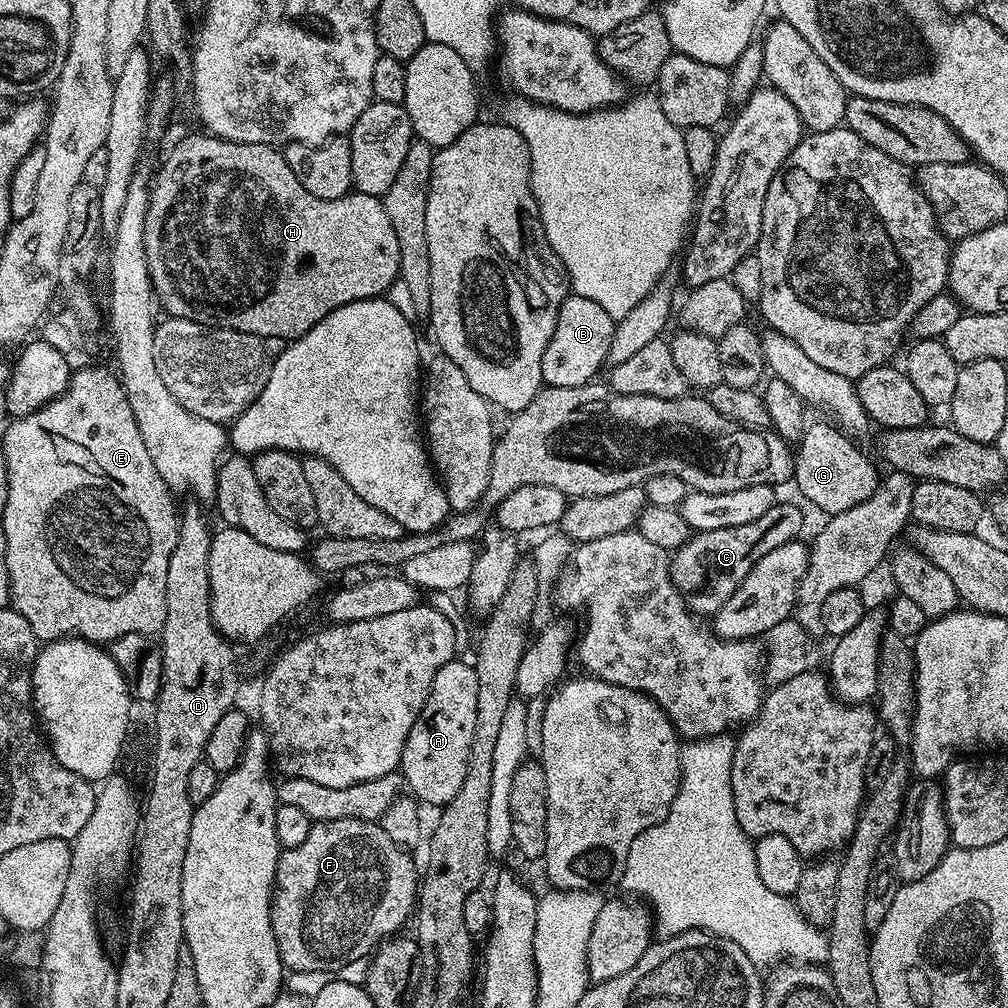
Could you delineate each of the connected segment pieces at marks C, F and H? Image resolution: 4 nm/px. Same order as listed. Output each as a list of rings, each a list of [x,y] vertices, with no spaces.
[[[777,502],[762,518],[746,522],[742,526],[722,530],[697,531],[689,535],[688,541],[675,549],[670,560],[672,581],[678,591],[683,592],[688,607],[701,618],[715,616],[719,608],[742,586],[746,574],[770,550],[778,550],[786,542],[797,539],[804,528],[804,512],[796,504]]]
[[[342,818],[341,820],[321,820],[313,823],[310,835],[306,842],[293,848],[281,851],[280,861],[276,863],[276,883],[272,889],[272,929],[274,938],[278,942],[280,957],[285,969],[293,972],[335,972],[342,966],[350,966],[350,962],[363,960],[373,950],[380,947],[381,943],[395,937],[396,932],[404,923],[409,923],[418,899],[418,868],[411,860],[409,853],[397,845],[389,834],[380,828],[379,823],[370,820],[355,820]]]
[[[203,134],[203,135],[204,135],[204,136],[188,136],[188,137],[186,137],[186,138],[185,138],[185,140],[180,140],[180,141],[178,141],[178,142],[177,142],[177,144],[176,144],[176,145],[174,145],[174,146],[173,146],[173,148],[172,148],[172,153],[170,153],[170,154],[169,154],[169,156],[168,156],[168,157],[166,157],[166,158],[165,158],[165,160],[164,160],[164,165],[162,165],[162,166],[161,166],[161,168],[160,168],[160,173],[158,173],[158,174],[157,174],[157,176],[156,176],[156,180],[155,180],[155,176],[154,176],[154,183],[153,183],[153,184],[152,184],[152,185],[151,185],[151,188],[150,188],[150,197],[149,197],[149,199],[148,199],[148,213],[146,213],[146,215],[145,215],[145,222],[144,222],[144,249],[145,249],[145,250],[146,250],[146,266],[147,266],[147,267],[148,267],[148,269],[149,269],[149,270],[150,270],[150,282],[151,282],[151,283],[152,283],[152,291],[153,291],[153,292],[155,292],[155,293],[156,293],[156,299],[157,299],[157,301],[158,301],[158,304],[159,304],[159,307],[160,307],[160,308],[161,308],[161,309],[163,309],[163,311],[164,311],[164,308],[165,308],[165,310],[166,310],[166,311],[168,311],[168,313],[167,313],[167,315],[168,315],[168,316],[169,316],[169,317],[172,317],[172,318],[175,318],[175,319],[178,319],[178,320],[193,320],[193,322],[194,322],[194,323],[195,323],[195,324],[198,324],[198,325],[201,325],[201,326],[203,326],[203,327],[205,327],[205,328],[229,328],[229,329],[230,329],[230,330],[238,330],[238,331],[239,331],[239,332],[245,332],[245,333],[246,333],[246,334],[254,334],[254,335],[255,335],[255,336],[259,336],[259,337],[261,337],[261,338],[267,338],[267,339],[268,339],[268,340],[269,340],[269,341],[271,341],[271,340],[270,340],[270,339],[272,339],[272,340],[284,340],[284,341],[283,341],[283,342],[291,342],[291,341],[294,341],[294,340],[297,340],[297,339],[298,339],[298,337],[299,337],[299,336],[301,336],[301,335],[302,335],[302,334],[306,334],[306,333],[307,333],[307,332],[308,332],[308,331],[310,331],[310,329],[312,329],[312,328],[313,328],[313,327],[314,327],[314,326],[318,326],[318,322],[322,322],[322,318],[326,318],[326,314],[330,314],[330,313],[331,313],[331,312],[333,312],[333,311],[334,311],[334,310],[338,310],[338,306],[342,306],[342,305],[343,305],[343,304],[349,304],[349,303],[350,303],[350,302],[358,302],[358,301],[359,301],[359,300],[375,300],[375,299],[377,299],[377,298],[380,298],[380,297],[383,297],[383,296],[384,296],[384,295],[385,295],[385,292],[386,292],[386,291],[387,291],[387,289],[388,289],[388,287],[389,287],[389,286],[390,286],[390,285],[391,285],[391,284],[392,284],[392,283],[394,283],[394,281],[395,281],[395,280],[397,280],[397,278],[398,278],[398,277],[399,277],[399,274],[400,274],[400,255],[399,255],[399,254],[398,254],[398,238],[397,238],[397,236],[395,236],[395,235],[394,235],[394,226],[390,226],[390,218],[386,218],[386,210],[385,210],[385,209],[384,209],[384,201],[383,201],[383,199],[381,199],[381,197],[379,197],[379,196],[371,196],[371,195],[370,195],[370,194],[362,194],[362,193],[361,193],[361,192],[357,192],[357,191],[355,191],[355,190],[353,190],[353,191],[351,191],[351,192],[349,192],[349,193],[348,193],[348,195],[346,195],[346,196],[343,196],[343,197],[342,197],[342,198],[338,198],[338,199],[337,199],[337,200],[327,200],[327,199],[326,199],[326,198],[314,198],[314,194],[310,194],[310,190],[306,190],[306,186],[302,186],[302,182],[301,182],[301,181],[300,181],[300,178],[299,178],[299,175],[298,175],[298,172],[297,172],[297,169],[295,169],[295,170],[294,170],[294,169],[292,169],[292,168],[291,168],[291,166],[290,166],[290,165],[288,165],[288,160],[287,160],[287,158],[286,158],[286,157],[284,157],[284,156],[283,156],[283,154],[282,154],[282,153],[280,153],[280,152],[283,152],[283,151],[280,151],[280,150],[277,150],[277,149],[276,149],[276,148],[275,148],[275,147],[273,147],[273,145],[271,145],[271,144],[235,144],[235,142],[233,142],[233,141],[232,141],[232,140],[221,140],[221,139],[220,139],[220,137],[218,137],[218,136],[213,136],[213,135],[211,135],[211,134]]]

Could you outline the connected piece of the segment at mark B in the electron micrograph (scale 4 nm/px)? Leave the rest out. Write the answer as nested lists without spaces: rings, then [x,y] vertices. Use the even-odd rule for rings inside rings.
[[[570,294],[556,315],[554,334],[542,354],[542,378],[550,388],[569,388],[593,383],[600,367],[608,364],[610,342],[616,333],[617,321],[612,319],[598,302]]]

